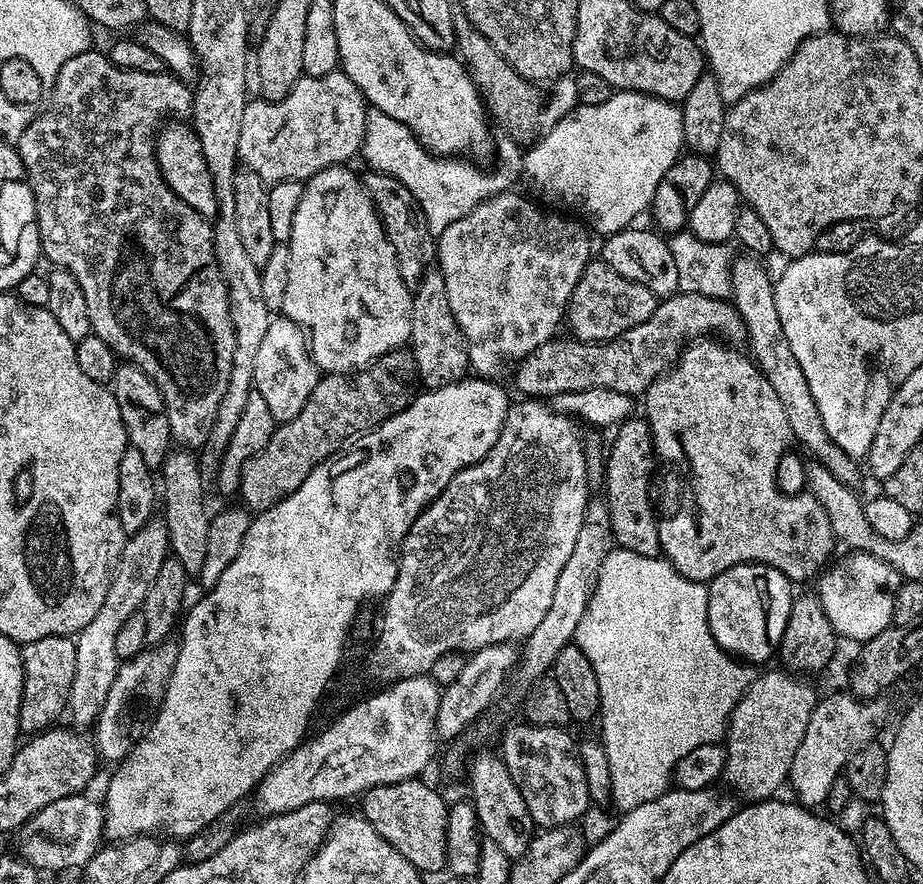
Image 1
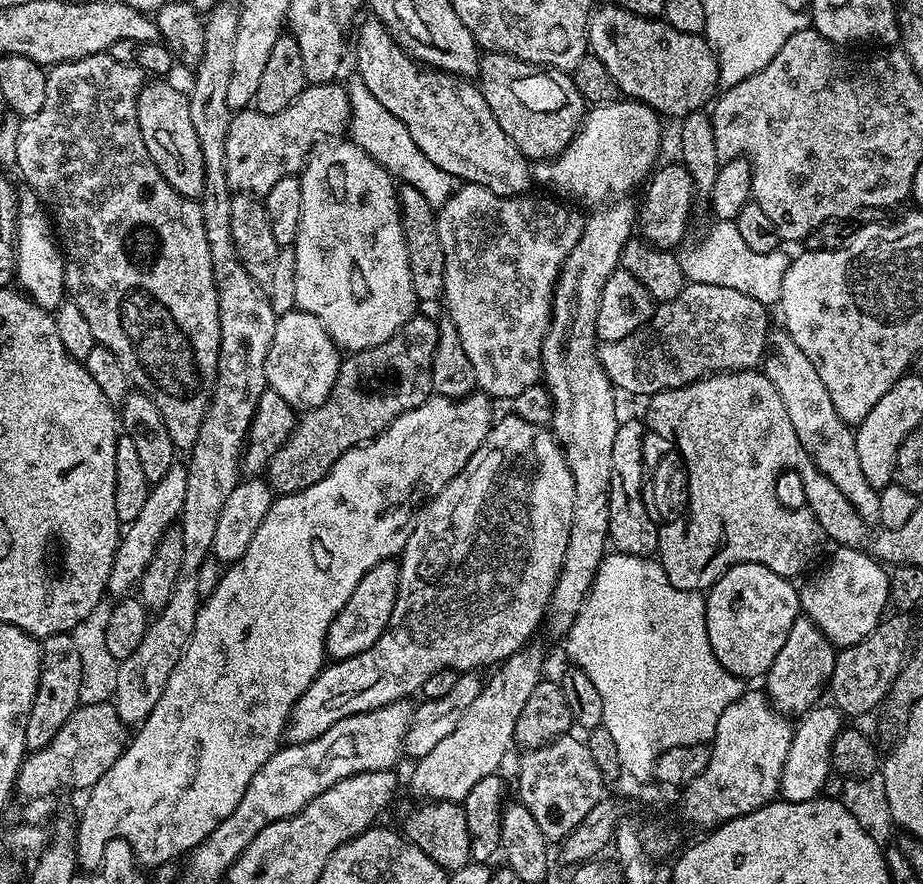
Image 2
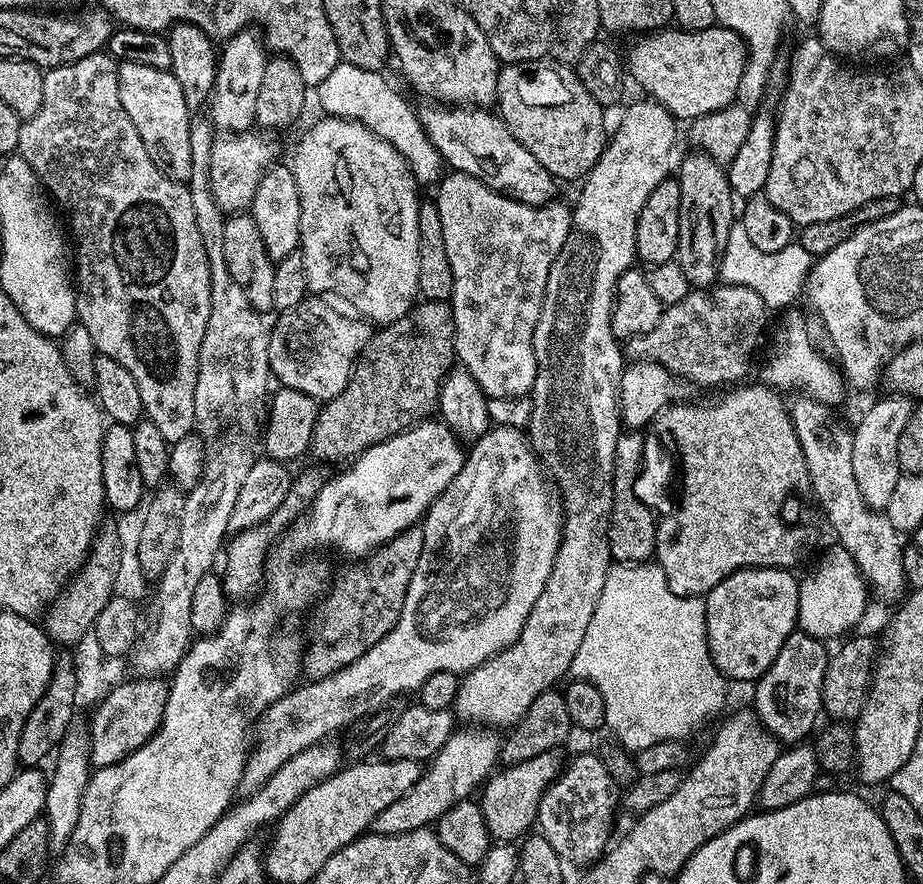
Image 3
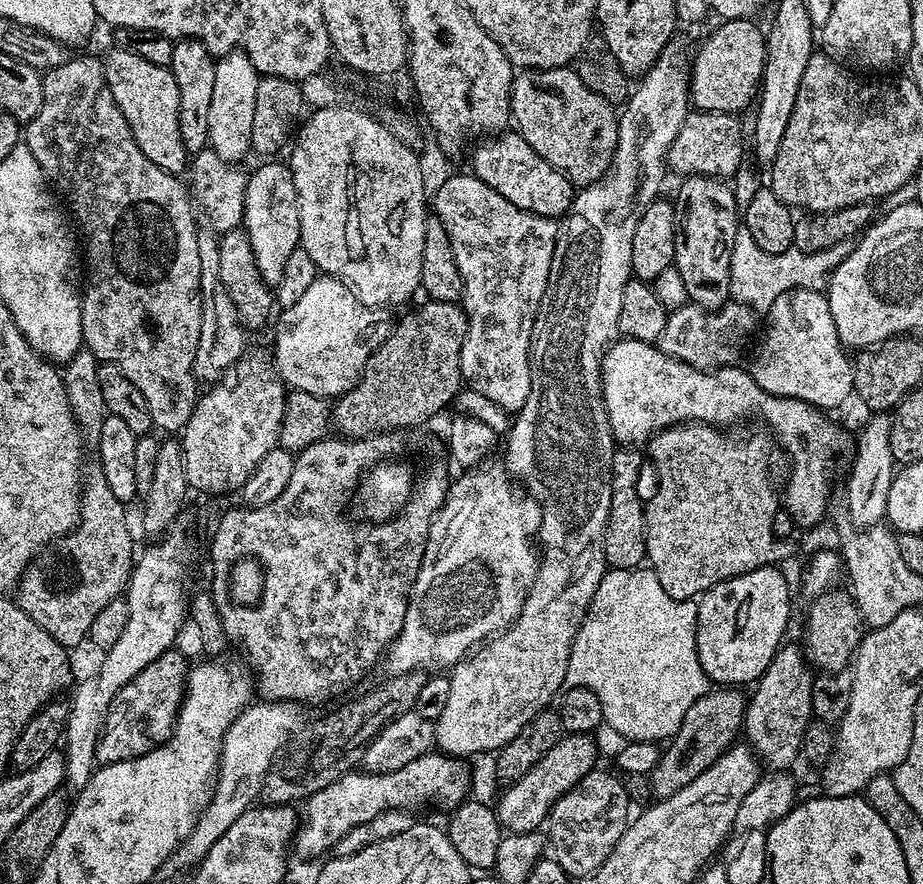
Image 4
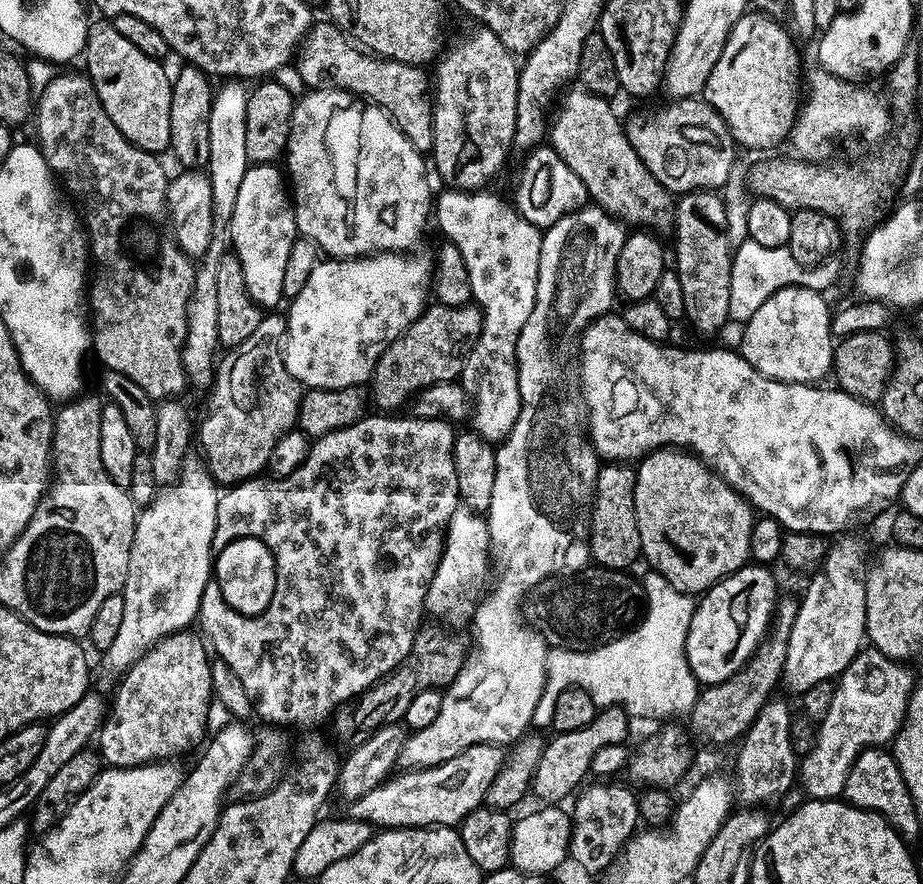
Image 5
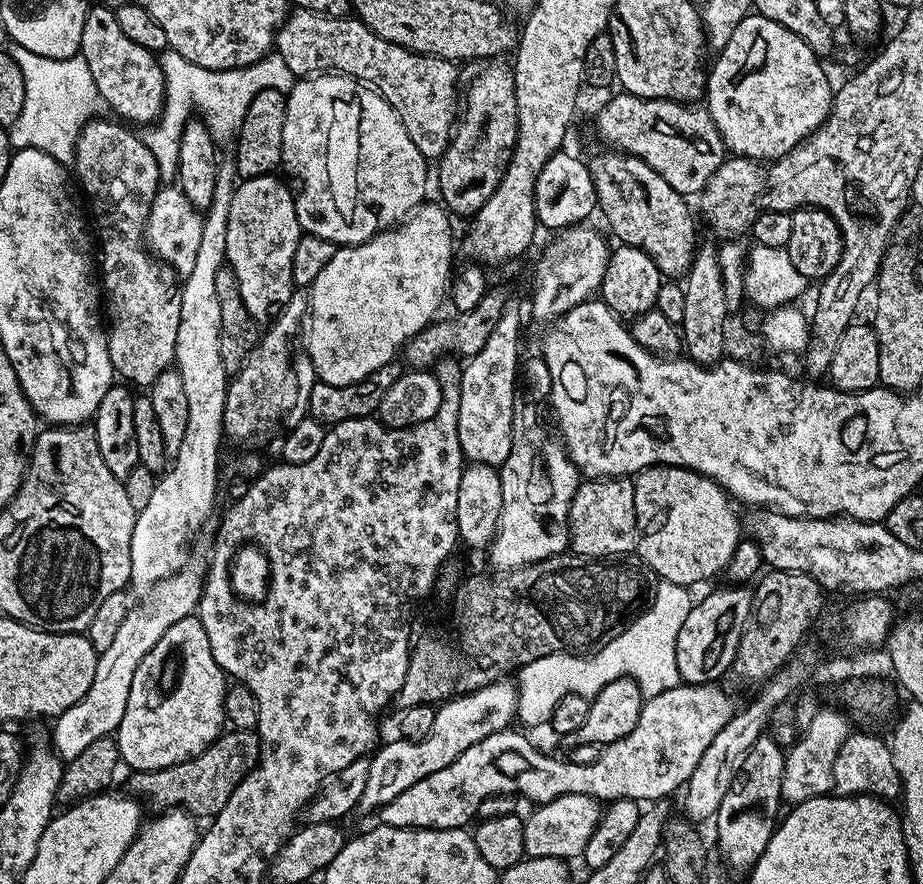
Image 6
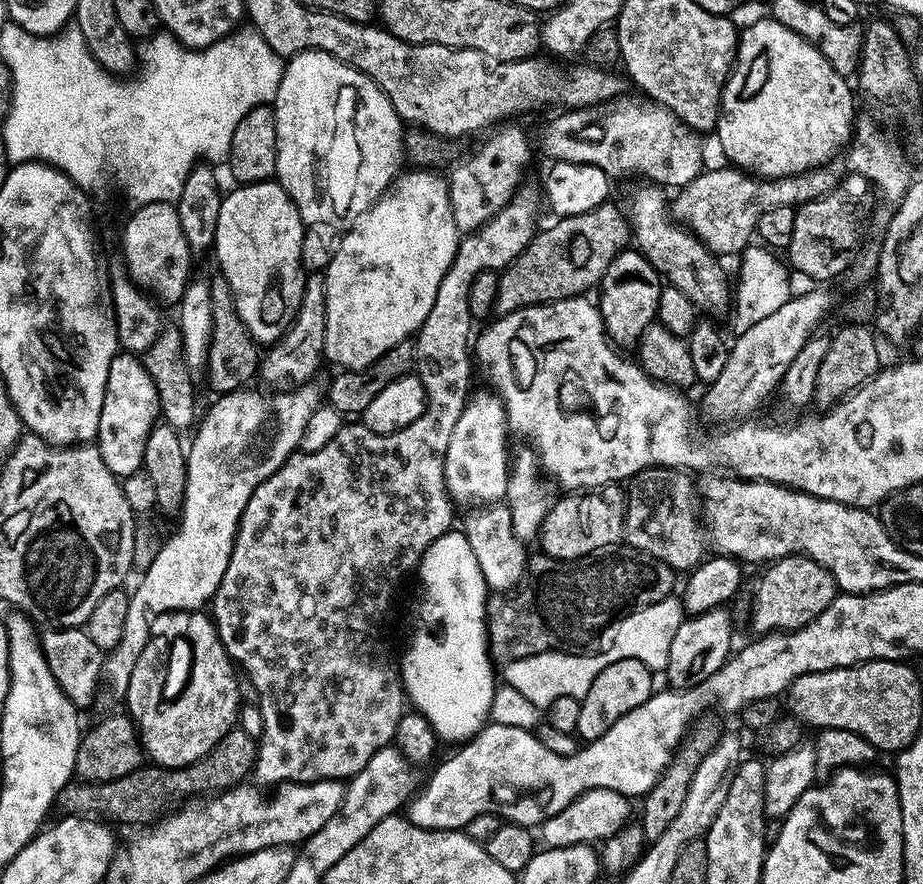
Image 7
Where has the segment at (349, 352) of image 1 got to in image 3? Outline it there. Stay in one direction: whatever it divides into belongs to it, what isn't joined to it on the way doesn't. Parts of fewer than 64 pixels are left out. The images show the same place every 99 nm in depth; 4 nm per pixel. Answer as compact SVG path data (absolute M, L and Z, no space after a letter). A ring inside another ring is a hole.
M325 115L300 141L296 144L296 153L292 156L290 167L294 178L298 182L298 194L300 195L300 247L299 252L304 255L306 266L306 282L308 291L312 294L324 294L320 292L333 292L344 300L349 300L357 308L359 315L365 321L376 326L392 324L398 318L402 318L414 307L420 287L418 286L418 214L422 197L416 193L418 181L412 173L412 167L394 150L390 142L378 138L366 126L362 126L357 120L344 120L341 116Z

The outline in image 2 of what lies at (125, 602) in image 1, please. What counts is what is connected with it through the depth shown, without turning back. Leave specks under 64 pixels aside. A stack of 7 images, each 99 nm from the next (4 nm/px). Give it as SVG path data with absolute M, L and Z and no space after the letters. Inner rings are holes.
M177 462L167 474L158 478L156 484L149 487L142 514L138 514L138 518L134 518L131 524L123 529L120 543L116 545L116 561L112 563L107 587L113 597L127 597L139 585L140 579L150 566L150 558L154 558L154 550L158 550L158 542L164 537L166 530L179 521L180 512L184 509L187 481L187 467Z

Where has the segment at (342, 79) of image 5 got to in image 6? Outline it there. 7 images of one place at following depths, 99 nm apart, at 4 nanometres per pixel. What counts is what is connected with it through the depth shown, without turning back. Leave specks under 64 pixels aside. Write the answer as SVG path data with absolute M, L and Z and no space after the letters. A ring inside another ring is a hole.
M305 8L289 11L284 24L276 32L275 51L290 66L293 77L304 78L309 74L328 74L335 69L337 73L352 77L375 88L384 101L398 114L402 126L406 126L406 134L410 134L410 142L418 146L420 153L429 162L439 161L452 139L452 129L458 119L458 92L460 76L456 73L457 65L440 56L428 56L424 52L412 52L409 48L398 46L367 28L358 18L341 18L339 16L323 16Z

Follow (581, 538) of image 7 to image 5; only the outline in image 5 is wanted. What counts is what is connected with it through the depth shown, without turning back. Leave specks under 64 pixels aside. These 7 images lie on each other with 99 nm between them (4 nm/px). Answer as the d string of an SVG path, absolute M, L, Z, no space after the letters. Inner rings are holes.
M608 462L601 467L596 483L596 495L592 497L592 519L588 534L588 545L592 547L591 559L597 565L613 570L631 569L631 564L641 559L638 522L634 518L634 486L636 485L636 468L628 462Z

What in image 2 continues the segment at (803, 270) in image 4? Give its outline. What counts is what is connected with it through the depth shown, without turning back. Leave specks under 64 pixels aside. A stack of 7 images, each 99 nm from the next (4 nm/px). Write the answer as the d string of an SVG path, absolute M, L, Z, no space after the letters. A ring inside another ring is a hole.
M716 220L714 226L716 228L710 229L693 248L683 249L680 265L685 281L689 284L712 283L729 287L767 306L775 305L782 294L782 278L786 278L790 256L784 250L770 254L758 254L750 250L742 234L738 234L738 226L733 221Z

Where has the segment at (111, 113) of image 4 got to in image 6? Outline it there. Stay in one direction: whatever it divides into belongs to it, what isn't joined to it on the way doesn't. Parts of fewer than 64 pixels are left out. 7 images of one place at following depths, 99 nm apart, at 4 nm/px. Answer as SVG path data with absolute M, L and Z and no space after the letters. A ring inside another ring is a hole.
M93 118L84 125L80 132L80 137L76 143L76 158L74 161L74 169L76 168L76 176L80 179L80 184L84 187L84 192L88 195L88 200L92 203L92 216L96 219L96 228L100 231L100 236L104 241L99 241L98 252L104 257L98 260L98 268L102 273L102 300L108 304L108 316L106 312L106 339L108 341L108 353L110 354L110 362L112 363L112 371L117 377L120 376L129 385L144 384L150 386L158 378L158 374L169 371L173 367L176 359L176 343L178 342L178 318L180 317L180 286L181 281L177 274L168 264L163 264L161 260L156 259L151 252L148 251L144 243L144 227L146 226L146 218L150 214L150 206L154 202L157 192L162 187L162 177L160 167L158 166L154 154L150 154L147 144L139 135L135 136L131 127L125 126L123 123L115 122L111 124L108 120L100 120L101 118Z

